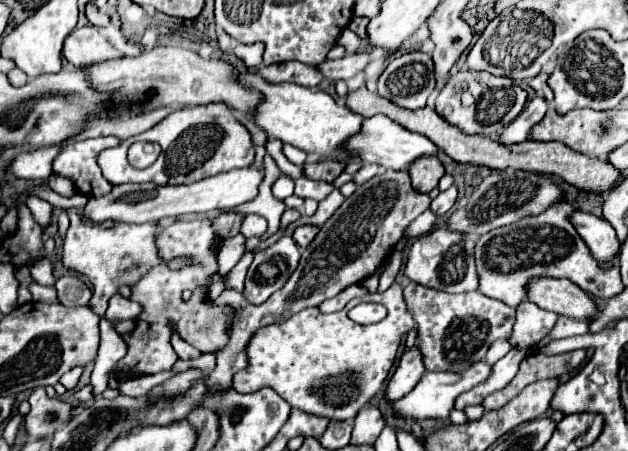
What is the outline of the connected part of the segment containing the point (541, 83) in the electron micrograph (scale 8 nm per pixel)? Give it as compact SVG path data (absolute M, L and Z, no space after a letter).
M541 72L539 76L535 76L535 78L529 82L529 86L531 86L533 90L541 90L541 92L545 94L545 100L547 100L549 104L553 104L553 94L551 94L551 88L547 86L547 78L549 78L549 74Z

